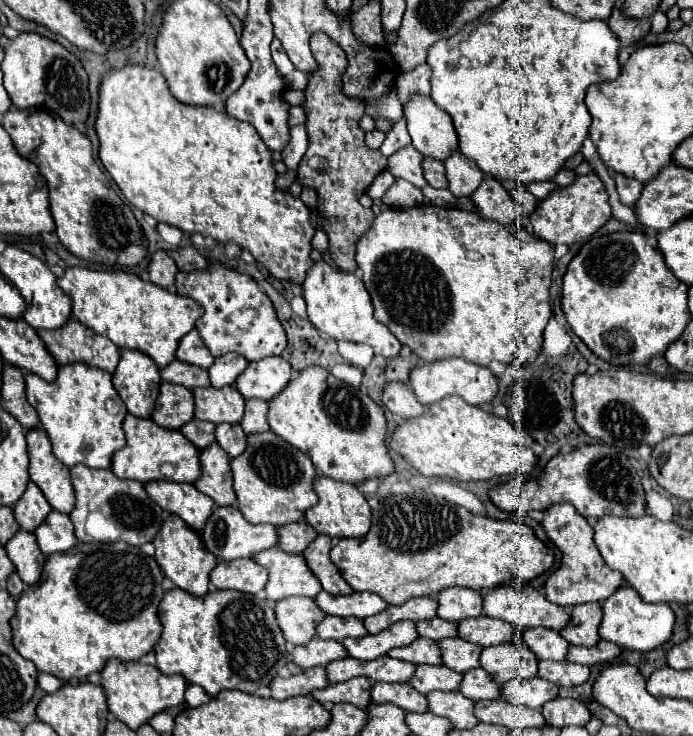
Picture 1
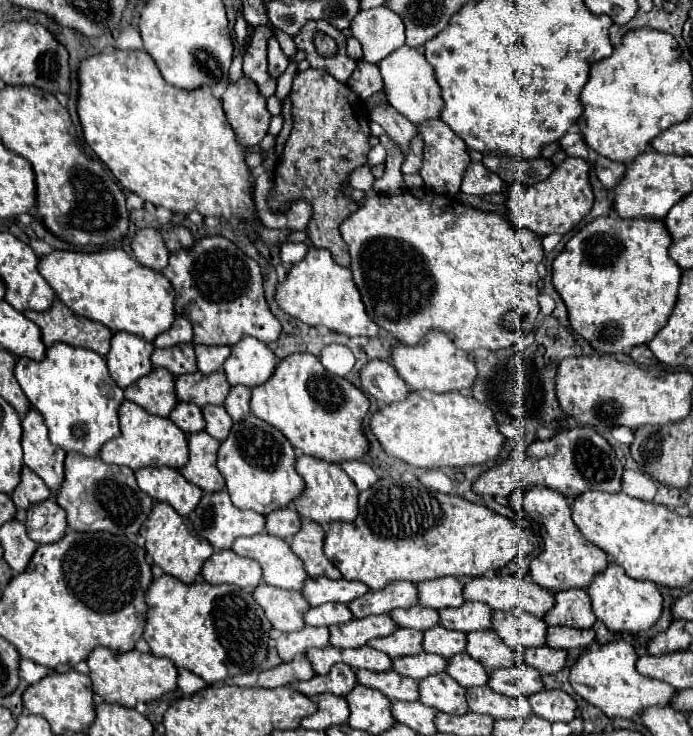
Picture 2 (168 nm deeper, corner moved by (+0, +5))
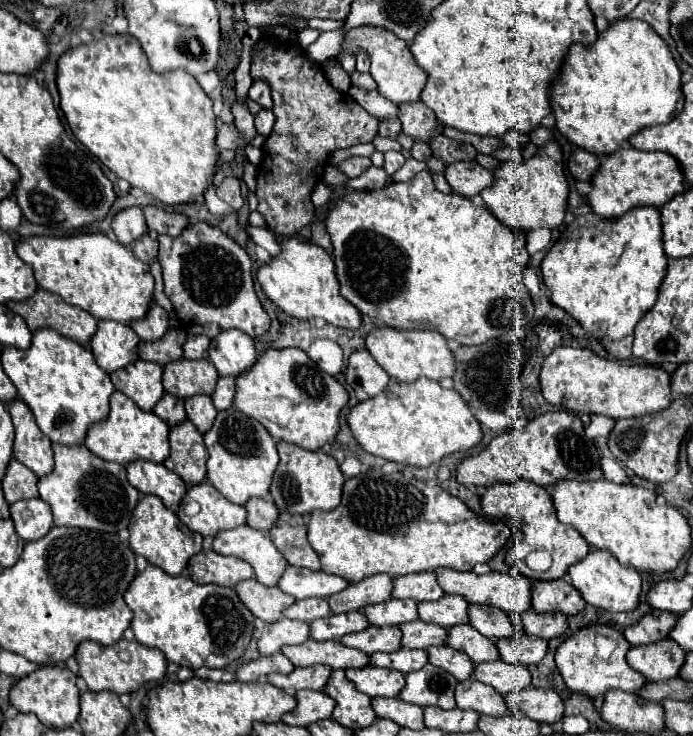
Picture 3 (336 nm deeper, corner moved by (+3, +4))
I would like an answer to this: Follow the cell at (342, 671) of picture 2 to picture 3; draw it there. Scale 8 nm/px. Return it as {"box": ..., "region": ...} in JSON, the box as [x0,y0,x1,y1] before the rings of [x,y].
{"box":[267,665,331,693],"region":[[[311,665],[311,667],[295,667],[289,675],[281,675],[281,673],[271,673],[267,675],[267,681],[275,687],[281,687],[283,691],[295,693],[299,689],[323,689],[327,679],[331,675],[329,667],[323,665]]]}

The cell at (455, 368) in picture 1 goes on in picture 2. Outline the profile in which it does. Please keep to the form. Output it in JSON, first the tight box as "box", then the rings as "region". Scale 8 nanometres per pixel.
{"box":[394,332,478,392],"region":[[[430,332],[418,346],[404,346],[398,344],[398,350],[394,350],[394,362],[396,372],[402,376],[402,380],[412,388],[412,390],[434,390],[434,392],[460,392],[460,390],[470,390],[476,382],[478,368],[476,362],[470,354],[458,350],[450,338],[442,332]]]}

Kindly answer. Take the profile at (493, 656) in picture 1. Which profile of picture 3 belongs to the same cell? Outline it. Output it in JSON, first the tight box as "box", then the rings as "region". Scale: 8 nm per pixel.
{"box":[447,623,499,663],"region":[[[463,623],[463,625],[455,625],[451,629],[447,629],[447,641],[449,647],[463,651],[471,657],[473,663],[483,663],[483,661],[497,661],[499,653],[497,647],[491,639],[483,637],[481,633],[477,633],[471,625]]]}

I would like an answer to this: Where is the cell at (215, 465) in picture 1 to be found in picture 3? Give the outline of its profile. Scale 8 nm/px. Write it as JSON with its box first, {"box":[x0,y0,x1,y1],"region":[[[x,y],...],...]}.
{"box":[165,419,208,487],"region":[[[185,419],[169,429],[169,445],[171,455],[165,459],[165,467],[177,473],[187,487],[197,485],[207,475],[206,462],[208,452],[203,435],[195,431],[195,425]]]}

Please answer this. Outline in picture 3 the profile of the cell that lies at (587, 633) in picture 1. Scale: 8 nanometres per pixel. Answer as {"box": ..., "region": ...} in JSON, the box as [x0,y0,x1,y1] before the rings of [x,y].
{"box":[531,579,585,615],"region":[[[535,579],[531,583],[531,607],[539,613],[559,611],[563,615],[575,615],[585,607],[585,603],[579,591],[575,591],[575,587],[565,579]]]}

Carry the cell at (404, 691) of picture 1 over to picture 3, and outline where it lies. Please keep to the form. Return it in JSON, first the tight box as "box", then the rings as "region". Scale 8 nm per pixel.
{"box":[345,665,405,697],"region":[[[367,665],[363,669],[345,669],[345,677],[369,697],[397,697],[405,683],[399,671],[373,665]]]}

